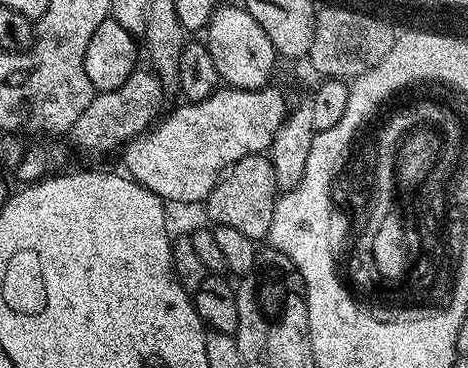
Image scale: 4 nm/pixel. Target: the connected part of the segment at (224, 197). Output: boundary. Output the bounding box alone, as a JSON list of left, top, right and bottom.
[205,153,276,243]

